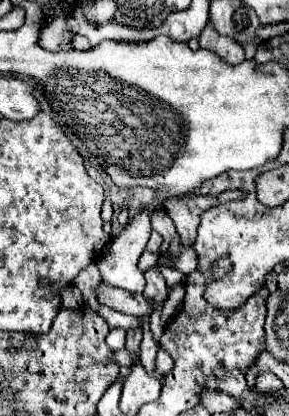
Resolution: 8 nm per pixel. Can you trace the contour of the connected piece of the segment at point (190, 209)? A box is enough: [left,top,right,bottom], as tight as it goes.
[164,190,242,246]

